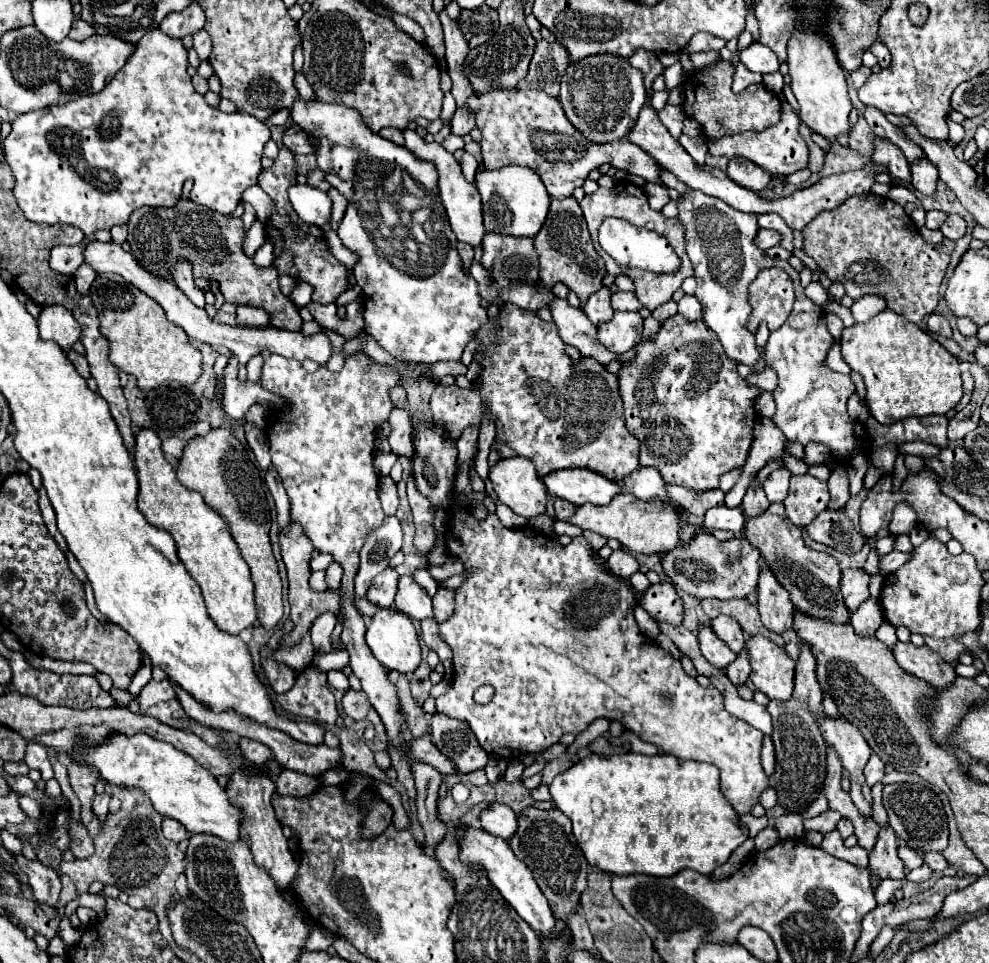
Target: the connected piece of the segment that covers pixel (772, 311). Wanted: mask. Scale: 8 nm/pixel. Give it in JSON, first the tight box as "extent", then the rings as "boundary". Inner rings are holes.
{"extent":[749,268,795,332],"boundary":[[[781,268],[763,270],[749,286],[749,300],[753,306],[749,330],[757,332],[761,324],[767,324],[769,330],[777,330],[791,314],[795,302],[789,274]]]}

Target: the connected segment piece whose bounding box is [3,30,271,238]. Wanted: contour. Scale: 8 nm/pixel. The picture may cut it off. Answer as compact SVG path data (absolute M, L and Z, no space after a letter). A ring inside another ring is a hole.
M161 30L155 32L147 32L147 36L143 36L143 40L139 40L139 44L135 46L135 52L127 58L125 66L105 84L105 88L99 94L89 94L83 98L77 98L73 102L67 104L59 104L59 106L49 106L45 110L35 110L35 112L27 112L27 114L19 114L11 126L11 134L3 140L3 150L5 150L5 160L11 166L11 172L15 176L15 186L13 186L13 196L19 204L19 208L25 212L25 216L33 222L45 222L45 224L71 224L77 226L85 232L85 236L93 236L95 230L111 230L115 224L125 224L129 214L141 206L175 206L175 202L181 196L181 186L187 178L193 178L193 190L191 190L191 200L197 204L203 204L211 210L217 210L221 214L231 214L235 212L241 194L249 188L257 184L257 176L261 172L261 158L263 158L263 146L269 142L271 132L267 128L265 122L249 116L249 114L241 114L241 112L233 112L233 114L225 114L219 108L209 106L203 96L199 92L193 90L191 84L191 76L187 74L187 50L183 46L183 42L179 38L171 38L167 34L163 34Z

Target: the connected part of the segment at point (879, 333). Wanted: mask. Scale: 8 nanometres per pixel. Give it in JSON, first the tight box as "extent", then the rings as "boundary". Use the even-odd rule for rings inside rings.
{"extent":[841,310,963,424],"boundary":[[[881,310],[863,324],[853,324],[841,336],[843,360],[863,376],[867,386],[867,408],[879,424],[893,424],[907,416],[929,416],[911,412],[945,414],[963,396],[959,360],[933,336],[903,316]]]}

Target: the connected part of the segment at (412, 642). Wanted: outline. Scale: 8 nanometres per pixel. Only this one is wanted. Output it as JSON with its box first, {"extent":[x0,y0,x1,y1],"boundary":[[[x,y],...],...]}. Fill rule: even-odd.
{"extent":[365,608,421,674],"boundary":[[[383,608],[379,610],[373,618],[371,624],[367,626],[367,634],[365,634],[365,642],[371,648],[373,656],[387,668],[387,670],[397,670],[401,674],[409,674],[413,672],[419,662],[421,662],[421,648],[419,648],[419,636],[415,626],[411,624],[411,620],[391,608]]]}

